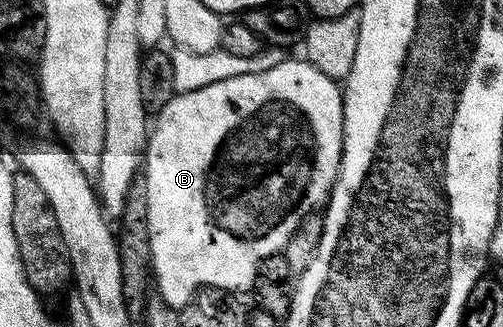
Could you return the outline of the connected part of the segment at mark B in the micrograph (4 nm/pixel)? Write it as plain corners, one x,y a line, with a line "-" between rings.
283,59
279,65
268,71
236,75
232,79
224,79
220,83
208,83
208,87
200,87
196,91
175,92
173,99
158,113
148,133
144,154
144,180
146,183
146,202
148,203
152,285
153,288
154,285
158,288
157,296
170,310
183,309
194,298
195,293
203,287
227,291
250,288
253,290
259,280
258,264
264,259
268,259
268,255
283,252
288,239
292,239
292,235
298,230
305,217
321,210
329,202
330,192
334,190
334,184
342,166
343,92
343,86
339,82
324,75
324,71
316,71
316,67
312,67
309,61

